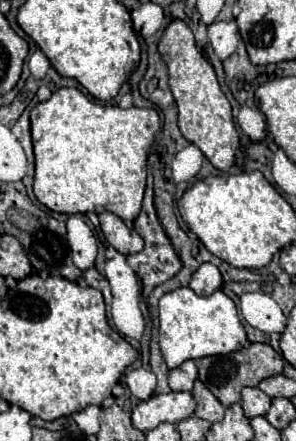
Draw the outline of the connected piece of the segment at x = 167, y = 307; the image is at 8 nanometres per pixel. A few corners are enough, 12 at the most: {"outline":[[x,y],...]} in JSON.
{"outline":[[191,288],[159,300],[169,368],[249,346],[235,302]]}

